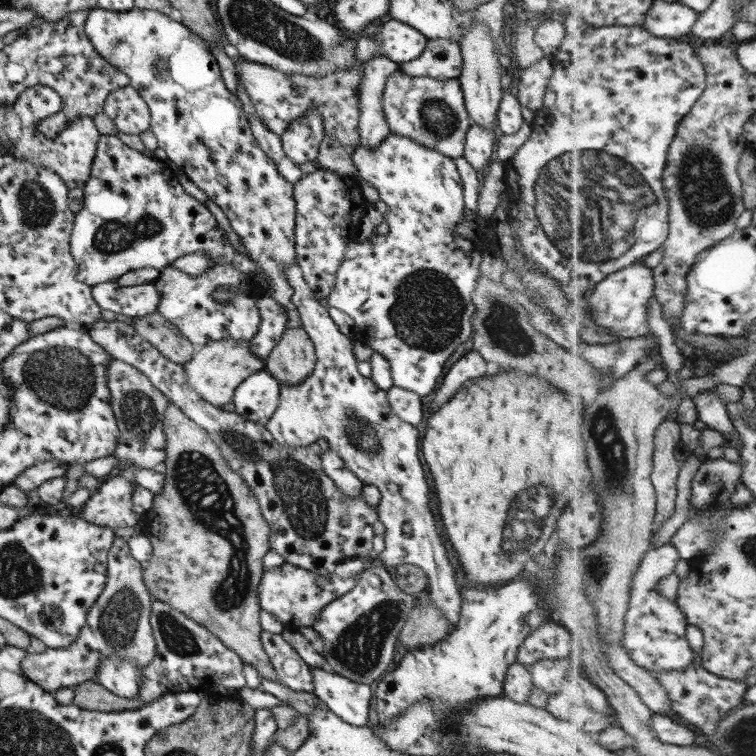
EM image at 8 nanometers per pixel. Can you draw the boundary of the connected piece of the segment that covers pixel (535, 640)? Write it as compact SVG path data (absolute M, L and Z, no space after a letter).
M546 619L531 631L519 645L517 662L523 666L543 659L562 659L574 651L573 639L567 630L556 622Z

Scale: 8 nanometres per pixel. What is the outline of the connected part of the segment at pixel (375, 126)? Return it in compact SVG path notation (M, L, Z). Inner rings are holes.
M377 56L362 62L363 73L359 80L358 134L359 147L373 150L389 135L389 127L381 112L381 96L390 74L399 64L387 57Z

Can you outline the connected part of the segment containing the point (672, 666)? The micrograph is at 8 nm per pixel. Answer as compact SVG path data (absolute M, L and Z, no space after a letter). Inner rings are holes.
M673 544L661 548L652 548L643 558L639 570L635 572L634 587L631 590L630 610L626 616L625 638L622 645L626 647L631 658L652 674L680 671L686 669L695 658L695 650L687 640L689 622L677 602L655 591L659 581L675 572L677 562L683 557Z

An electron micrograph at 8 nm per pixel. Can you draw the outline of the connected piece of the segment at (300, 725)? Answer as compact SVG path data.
M289 705L272 706L270 713L276 725L272 740L289 752L297 750L309 736L308 720Z

